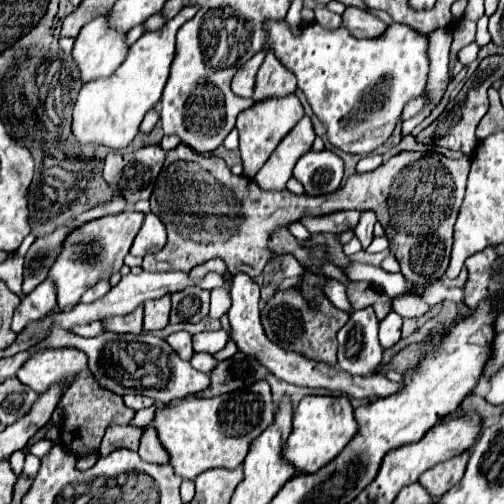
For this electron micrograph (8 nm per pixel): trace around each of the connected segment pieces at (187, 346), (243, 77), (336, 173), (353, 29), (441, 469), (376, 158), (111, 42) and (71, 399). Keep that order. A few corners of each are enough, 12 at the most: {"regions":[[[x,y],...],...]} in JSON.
{"regions":[[[174,332],[168,344],[180,358],[190,360],[192,336],[188,332]],[[258,52],[232,78],[236,96],[250,98],[256,70],[266,52]],[[330,150],[306,152],[296,168],[308,196],[334,192],[344,162]],[[356,6],[344,10],[342,24],[356,38],[374,38],[384,22]],[[470,452],[436,464],[420,476],[434,496],[446,494],[464,476]],[[381,155],[363,157],[357,164],[357,172],[375,170],[383,163]],[[106,16],[88,22],[72,58],[84,84],[110,76],[128,52]],[[84,374],[62,392],[60,442],[98,454],[110,424],[136,414]]]}

